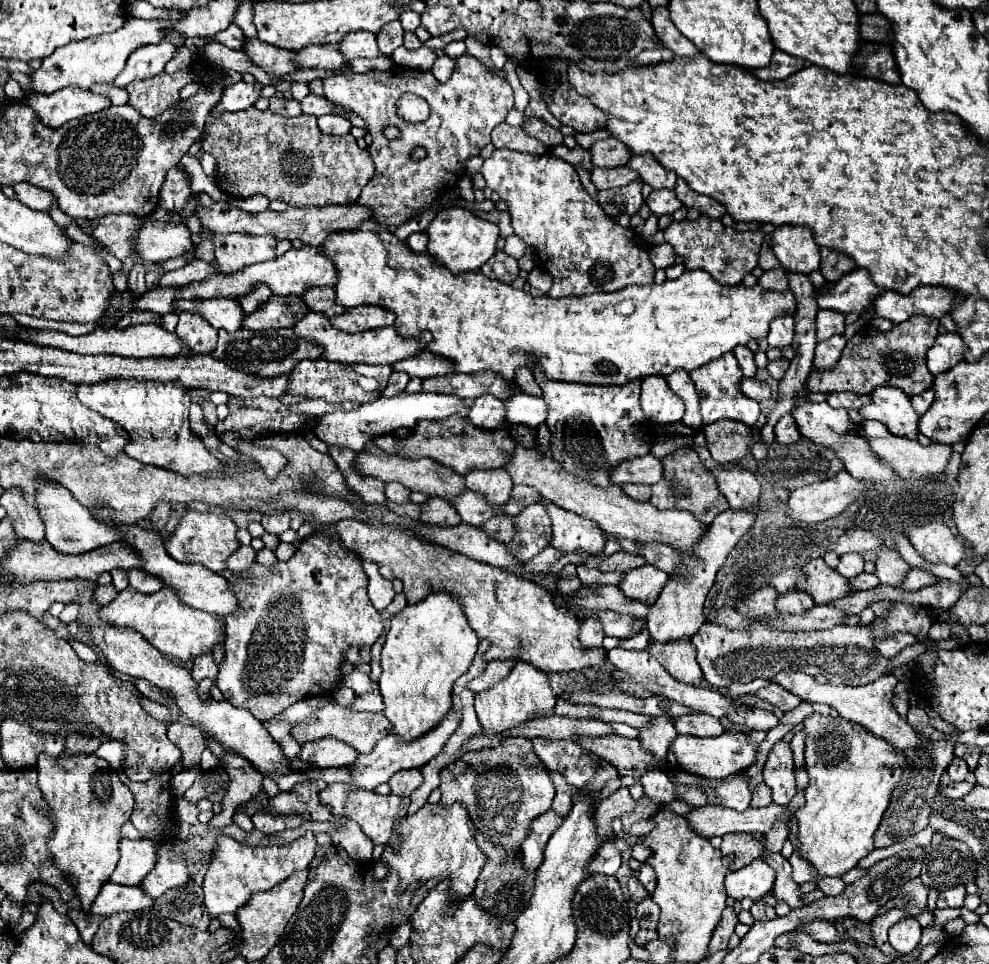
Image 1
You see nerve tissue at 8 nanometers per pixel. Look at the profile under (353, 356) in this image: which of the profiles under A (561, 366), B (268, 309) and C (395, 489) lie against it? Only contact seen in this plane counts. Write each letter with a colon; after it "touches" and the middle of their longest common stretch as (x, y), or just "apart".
A: touches (415, 336)
B: touches (300, 318)
C: apart

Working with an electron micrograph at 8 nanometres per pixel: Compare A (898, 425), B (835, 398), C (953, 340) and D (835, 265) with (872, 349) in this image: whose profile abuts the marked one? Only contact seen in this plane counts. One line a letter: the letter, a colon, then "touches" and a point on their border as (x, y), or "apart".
A: touches (893, 387)
B: touches (850, 391)
C: touches (926, 357)
D: apart

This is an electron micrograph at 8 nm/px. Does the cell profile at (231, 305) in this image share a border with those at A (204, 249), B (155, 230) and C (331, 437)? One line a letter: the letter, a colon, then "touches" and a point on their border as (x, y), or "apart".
A: apart
B: apart
C: apart

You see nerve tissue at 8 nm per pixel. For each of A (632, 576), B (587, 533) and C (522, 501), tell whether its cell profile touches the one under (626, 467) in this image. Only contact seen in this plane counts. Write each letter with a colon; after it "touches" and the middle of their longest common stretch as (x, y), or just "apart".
A: apart
B: apart
C: apart

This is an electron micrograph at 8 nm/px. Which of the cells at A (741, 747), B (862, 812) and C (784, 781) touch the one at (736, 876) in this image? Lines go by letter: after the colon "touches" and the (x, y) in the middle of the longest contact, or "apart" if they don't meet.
A: apart
B: apart
C: apart

